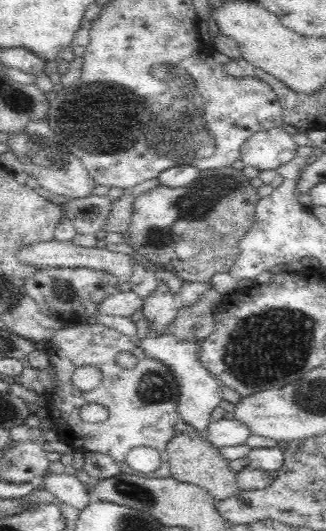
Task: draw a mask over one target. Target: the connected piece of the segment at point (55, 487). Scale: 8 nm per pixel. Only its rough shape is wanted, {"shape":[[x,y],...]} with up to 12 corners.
{"shape":[[47,471],[44,488],[82,510],[92,500],[73,474]]}

